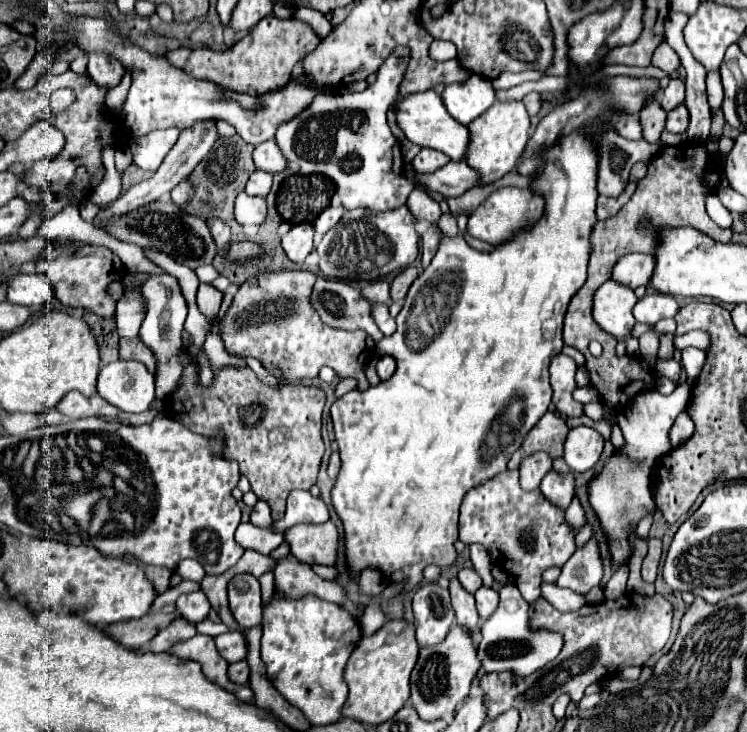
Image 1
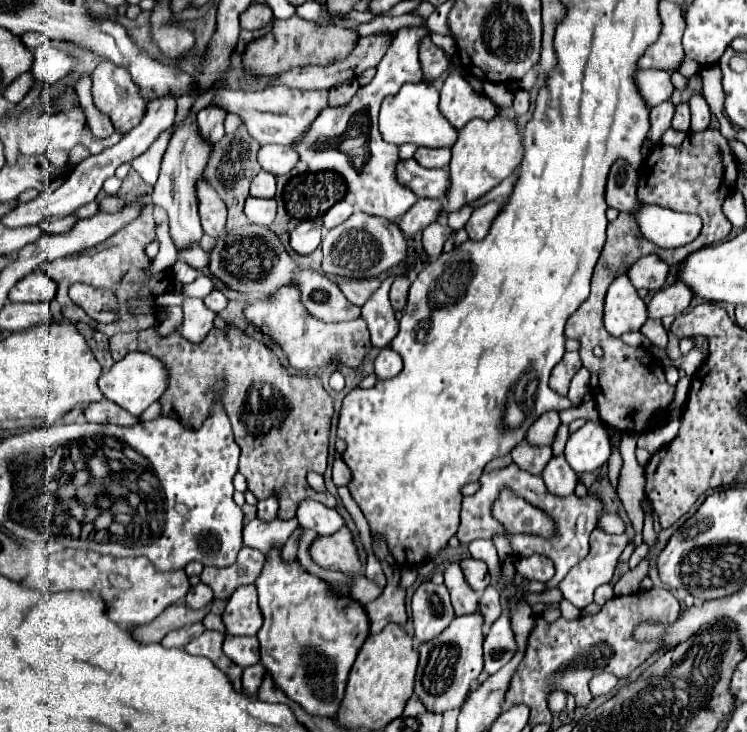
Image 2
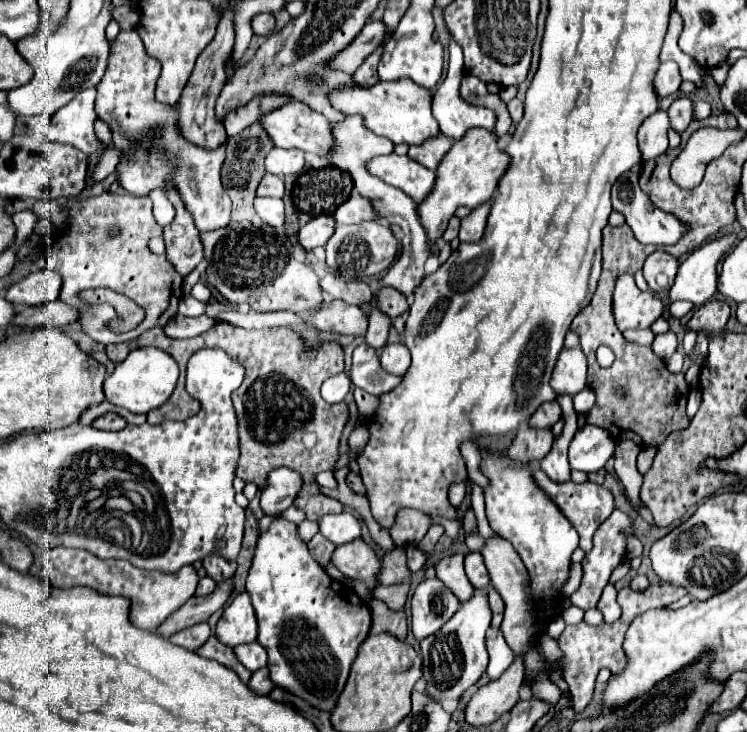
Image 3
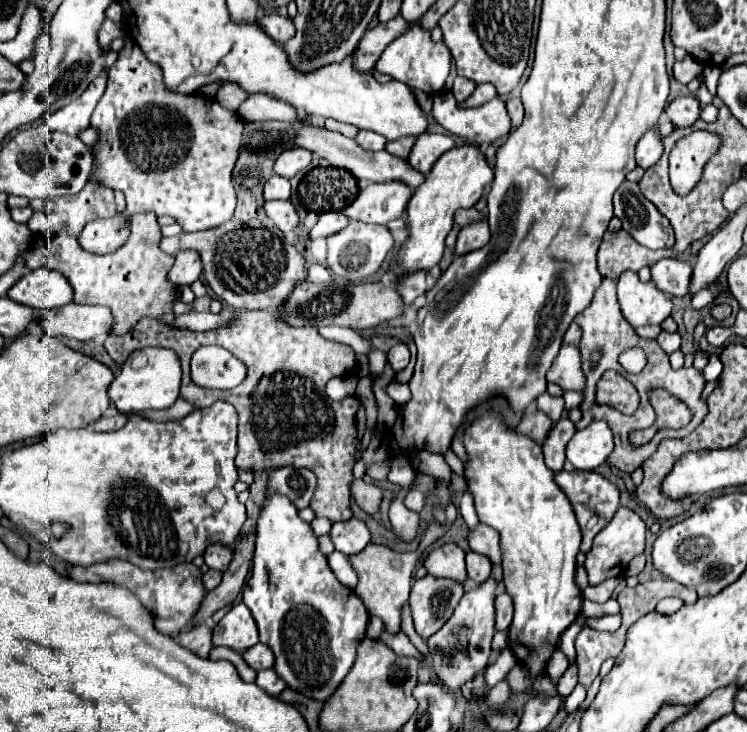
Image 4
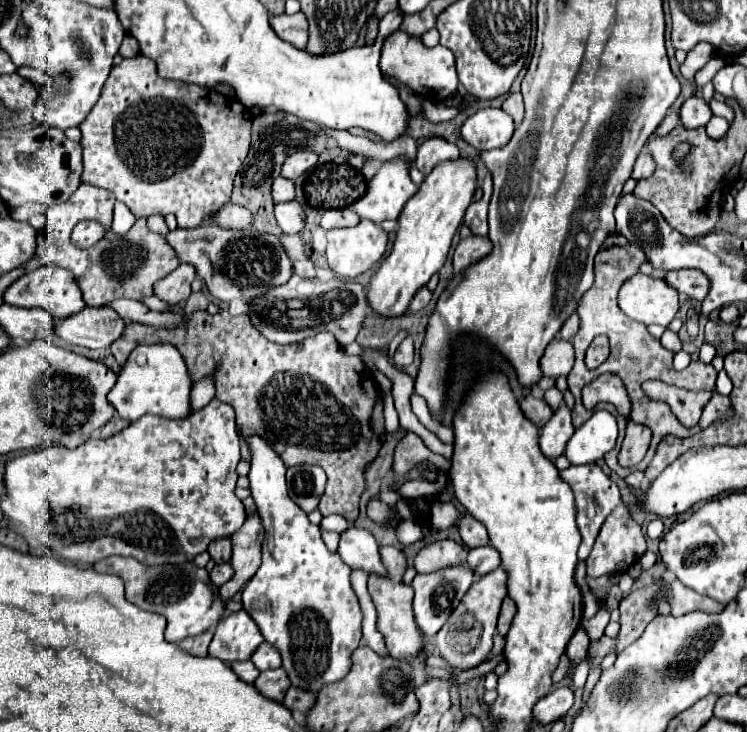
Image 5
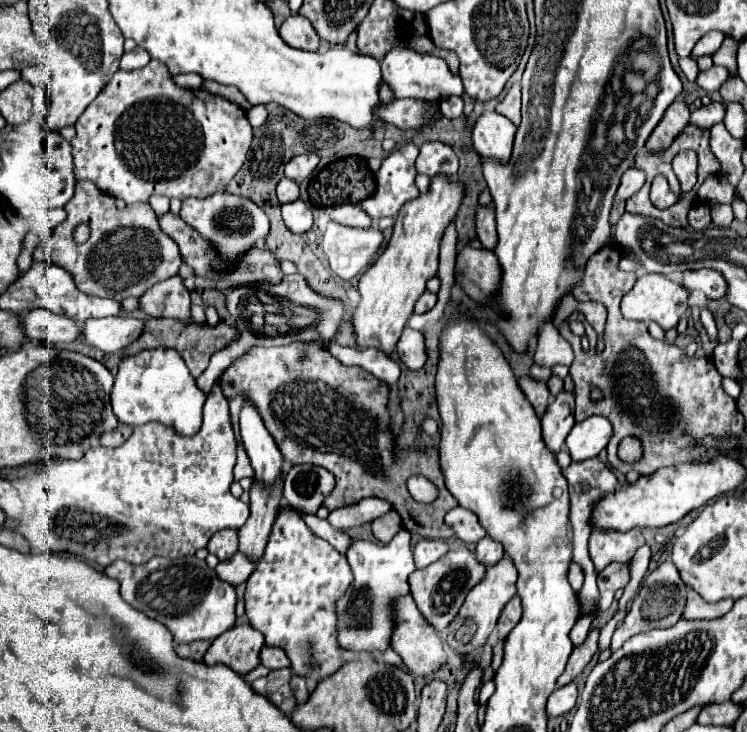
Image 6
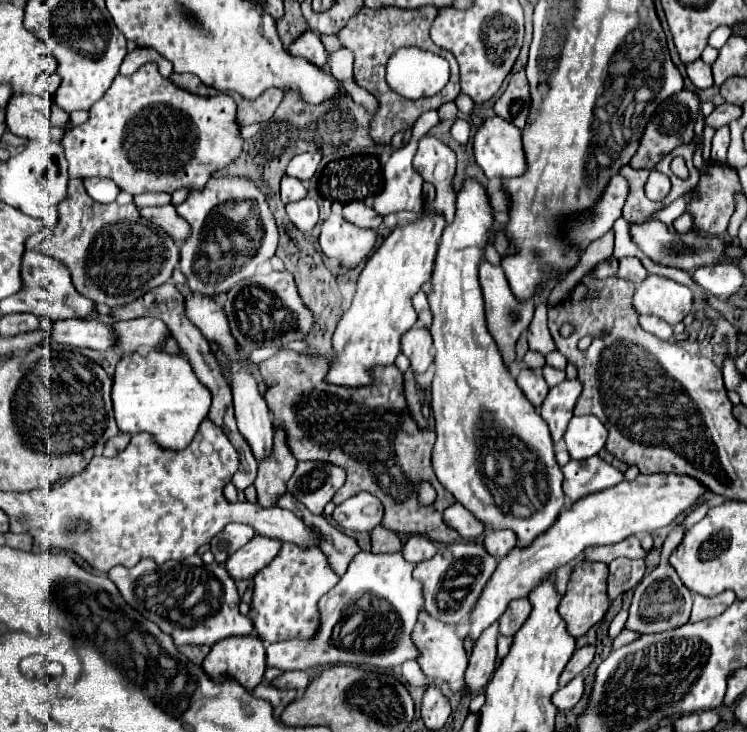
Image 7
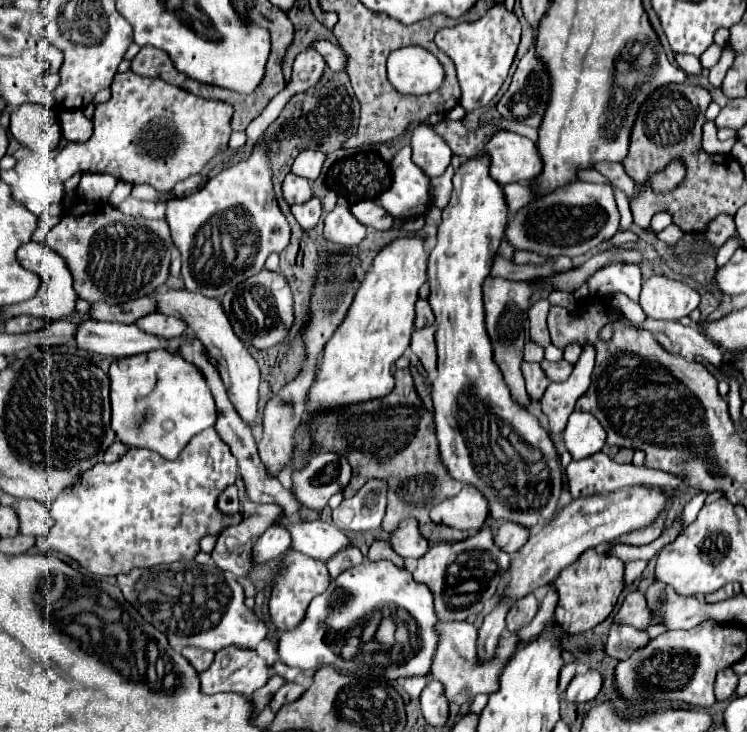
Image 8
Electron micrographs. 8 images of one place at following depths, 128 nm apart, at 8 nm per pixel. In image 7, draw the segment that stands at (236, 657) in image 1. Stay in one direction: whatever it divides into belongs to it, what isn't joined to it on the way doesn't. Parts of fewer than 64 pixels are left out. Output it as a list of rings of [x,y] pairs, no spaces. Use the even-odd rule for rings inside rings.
[[[360,552],[356,558],[350,562],[346,574],[340,578],[340,582],[320,598],[318,602],[318,612],[320,612],[320,624],[316,634],[310,640],[284,640],[276,644],[266,646],[266,660],[268,666],[280,668],[280,670],[308,670],[312,666],[326,666],[326,664],[348,664],[348,666],[360,666],[360,664],[370,664],[382,670],[392,670],[402,666],[408,660],[416,660],[420,656],[418,648],[412,642],[412,628],[418,620],[418,614],[424,610],[424,596],[422,596],[422,584],[412,578],[414,564],[406,562],[400,552],[396,554],[372,554],[372,552]],[[362,596],[374,596],[374,598],[384,598],[394,614],[400,620],[400,634],[392,636],[388,642],[384,640],[384,650],[376,650],[374,654],[368,654],[360,648],[364,646],[352,646],[344,648],[342,638],[340,638],[340,620],[344,616],[344,610],[350,608],[356,600]]]

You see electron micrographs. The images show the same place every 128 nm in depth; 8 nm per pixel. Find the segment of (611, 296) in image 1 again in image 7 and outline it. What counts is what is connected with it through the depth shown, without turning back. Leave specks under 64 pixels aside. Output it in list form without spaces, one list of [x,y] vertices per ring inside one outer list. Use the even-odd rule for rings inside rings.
[[[648,276],[634,292],[634,308],[638,314],[652,314],[676,326],[692,310],[692,292],[664,276]]]

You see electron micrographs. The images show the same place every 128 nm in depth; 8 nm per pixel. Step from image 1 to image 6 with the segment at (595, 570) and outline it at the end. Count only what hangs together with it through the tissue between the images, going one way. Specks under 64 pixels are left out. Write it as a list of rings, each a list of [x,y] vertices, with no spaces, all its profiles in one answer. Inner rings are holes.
[[[638,528],[624,534],[604,534],[602,530],[594,530],[590,534],[588,550],[596,572],[604,570],[612,562],[630,562],[644,542],[646,540]]]

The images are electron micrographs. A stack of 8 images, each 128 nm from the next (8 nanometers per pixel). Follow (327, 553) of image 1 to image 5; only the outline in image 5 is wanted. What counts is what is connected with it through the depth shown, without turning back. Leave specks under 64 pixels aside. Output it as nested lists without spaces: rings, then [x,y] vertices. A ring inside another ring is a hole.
[[[394,546],[380,548],[380,554],[382,554],[384,566],[388,568],[388,578],[376,578],[376,576],[368,578],[368,592],[370,592],[376,612],[378,612],[378,630],[386,638],[386,646],[388,646],[392,658],[398,658],[398,660],[400,658],[416,658],[424,650],[424,642],[422,642],[422,632],[416,626],[416,620],[412,614],[414,592],[412,592],[412,588],[404,586],[398,580],[406,570],[406,556],[402,550],[394,548]]]

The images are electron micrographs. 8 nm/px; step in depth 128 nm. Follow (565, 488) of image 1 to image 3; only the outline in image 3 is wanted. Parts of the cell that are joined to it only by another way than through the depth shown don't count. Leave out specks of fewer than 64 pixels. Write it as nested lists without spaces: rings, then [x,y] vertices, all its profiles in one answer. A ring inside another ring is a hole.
[[[556,394],[556,402],[562,406],[566,424],[562,434],[554,440],[552,450],[540,460],[540,468],[554,480],[554,482],[564,482],[570,480],[570,466],[568,466],[568,444],[574,438],[576,430],[578,430],[578,422],[576,422],[576,412],[572,408],[572,396],[570,394]]]

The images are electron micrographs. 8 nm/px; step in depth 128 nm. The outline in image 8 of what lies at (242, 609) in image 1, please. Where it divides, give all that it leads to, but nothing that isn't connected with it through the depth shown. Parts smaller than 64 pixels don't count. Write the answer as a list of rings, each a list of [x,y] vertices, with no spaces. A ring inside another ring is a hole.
[[[228,650],[216,652],[212,666],[200,674],[200,690],[204,694],[236,692],[250,698],[270,678],[266,662],[254,650]]]

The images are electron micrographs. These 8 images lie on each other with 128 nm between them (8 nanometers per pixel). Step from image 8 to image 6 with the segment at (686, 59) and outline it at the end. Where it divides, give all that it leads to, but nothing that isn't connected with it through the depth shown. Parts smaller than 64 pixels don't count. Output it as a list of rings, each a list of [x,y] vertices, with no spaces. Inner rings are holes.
[[[712,66],[704,72],[698,72],[698,78],[696,78],[696,84],[700,88],[704,88],[706,92],[714,92],[714,90],[720,90],[720,86],[730,78],[728,70],[724,70],[722,66]]]

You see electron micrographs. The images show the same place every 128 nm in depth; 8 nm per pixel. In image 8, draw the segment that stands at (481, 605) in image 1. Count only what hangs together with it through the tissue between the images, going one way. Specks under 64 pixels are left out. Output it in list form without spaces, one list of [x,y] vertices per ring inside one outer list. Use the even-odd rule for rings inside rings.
[[[528,594],[528,596],[516,600],[506,618],[508,630],[516,632],[516,630],[528,626],[532,622],[532,618],[536,616],[536,612],[538,612],[538,600],[534,598],[534,594]]]

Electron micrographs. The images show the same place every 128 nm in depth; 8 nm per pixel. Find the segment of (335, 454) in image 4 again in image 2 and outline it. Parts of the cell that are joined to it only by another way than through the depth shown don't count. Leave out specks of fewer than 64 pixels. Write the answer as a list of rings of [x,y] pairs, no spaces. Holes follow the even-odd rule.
[[[226,324],[224,328],[212,328],[208,332],[208,336],[198,344],[186,340],[178,332],[160,336],[154,328],[148,328],[144,332],[116,334],[110,338],[110,352],[112,352],[114,360],[122,360],[126,356],[126,352],[134,352],[134,350],[148,352],[164,362],[164,366],[168,368],[168,374],[170,374],[170,382],[168,382],[166,394],[160,398],[160,406],[162,406],[160,414],[176,418],[178,422],[186,424],[188,428],[198,428],[204,422],[204,418],[208,416],[210,404],[212,404],[210,386],[214,384],[214,380],[218,376],[226,376],[228,386],[222,394],[222,402],[224,402],[224,408],[232,422],[234,438],[236,438],[238,446],[242,448],[238,470],[246,476],[248,490],[258,500],[264,500],[272,494],[280,494],[280,510],[278,510],[280,518],[294,518],[298,504],[302,500],[316,500],[316,502],[326,504],[328,508],[336,506],[336,498],[332,494],[328,494],[328,492],[318,494],[306,482],[308,470],[326,472],[328,438],[330,438],[330,424],[332,424],[332,416],[334,416],[332,398],[324,390],[318,376],[290,374],[288,368],[274,356],[270,346],[244,334],[240,328],[236,328],[232,324]]]

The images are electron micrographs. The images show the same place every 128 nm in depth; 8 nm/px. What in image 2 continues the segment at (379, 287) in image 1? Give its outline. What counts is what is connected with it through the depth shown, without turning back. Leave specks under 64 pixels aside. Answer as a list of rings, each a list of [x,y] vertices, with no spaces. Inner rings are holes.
[[[366,278],[366,280],[346,280],[336,284],[342,294],[356,306],[364,306],[364,302],[372,296],[372,292],[380,286],[378,278]]]

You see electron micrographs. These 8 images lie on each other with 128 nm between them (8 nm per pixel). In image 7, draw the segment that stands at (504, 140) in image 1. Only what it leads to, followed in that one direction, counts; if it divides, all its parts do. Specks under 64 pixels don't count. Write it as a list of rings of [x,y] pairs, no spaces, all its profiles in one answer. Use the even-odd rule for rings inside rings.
[[[440,216],[424,218],[428,220],[398,226],[368,258],[358,278],[358,290],[354,294],[352,306],[342,314],[332,336],[334,358],[326,374],[328,384],[348,388],[370,386],[374,382],[372,368],[394,364],[396,356],[400,354],[402,334],[406,334],[416,322],[412,296],[432,276],[438,240],[446,226],[444,218]]]

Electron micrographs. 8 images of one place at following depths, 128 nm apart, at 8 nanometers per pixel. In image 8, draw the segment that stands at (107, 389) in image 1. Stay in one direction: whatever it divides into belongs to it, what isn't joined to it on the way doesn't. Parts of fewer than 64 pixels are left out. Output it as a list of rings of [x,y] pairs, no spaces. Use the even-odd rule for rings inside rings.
[[[152,350],[116,358],[110,364],[112,430],[126,446],[148,448],[172,460],[192,436],[216,424],[216,406],[204,374],[180,354]]]

